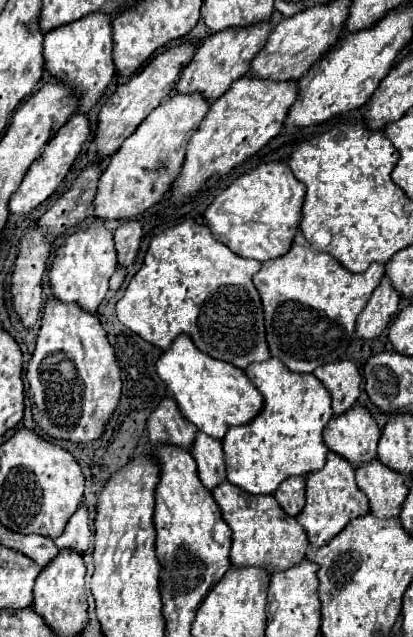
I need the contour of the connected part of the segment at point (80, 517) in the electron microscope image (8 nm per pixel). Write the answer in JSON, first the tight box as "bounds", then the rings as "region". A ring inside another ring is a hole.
{"bounds":[54,507,90,555],"region":[[[78,507],[78,511],[72,515],[64,533],[60,535],[60,539],[54,541],[54,545],[60,551],[62,549],[72,549],[80,555],[86,553],[86,549],[90,545],[90,527],[88,527],[88,511],[84,507]]]}

